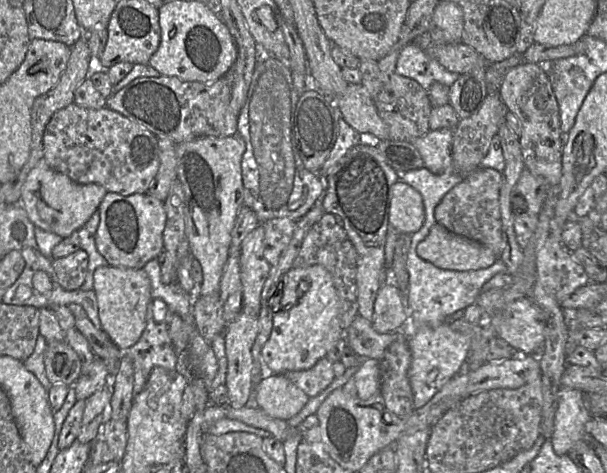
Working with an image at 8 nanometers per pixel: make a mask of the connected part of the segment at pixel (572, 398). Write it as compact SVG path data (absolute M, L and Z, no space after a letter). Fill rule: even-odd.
M561 387L550 440L557 455L568 454L580 440L588 440L586 424L591 415L579 389Z

